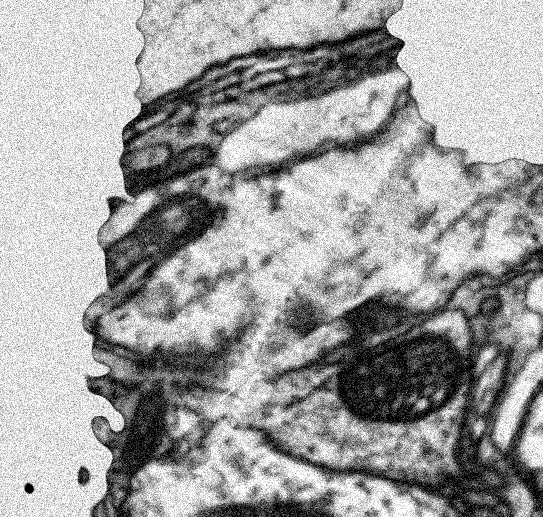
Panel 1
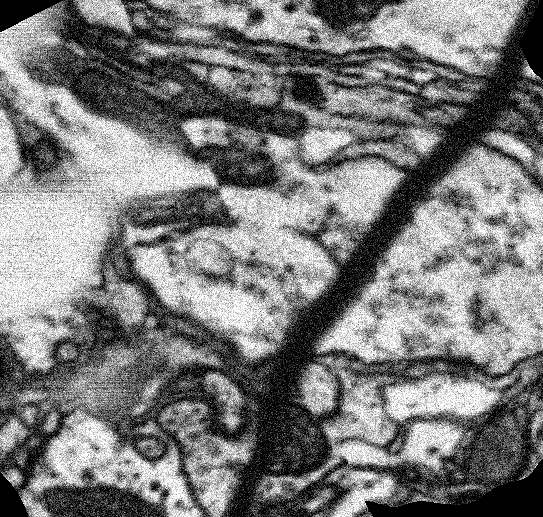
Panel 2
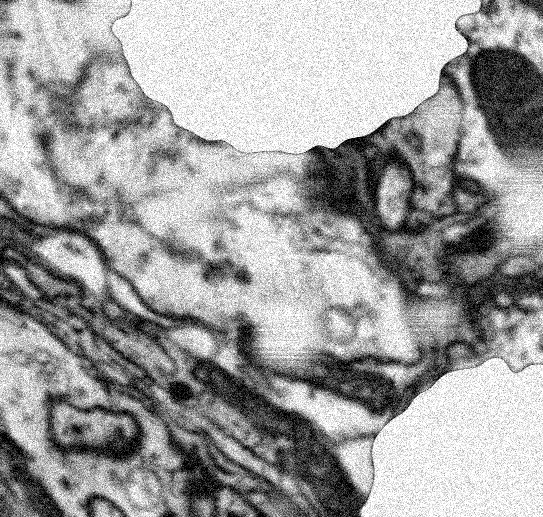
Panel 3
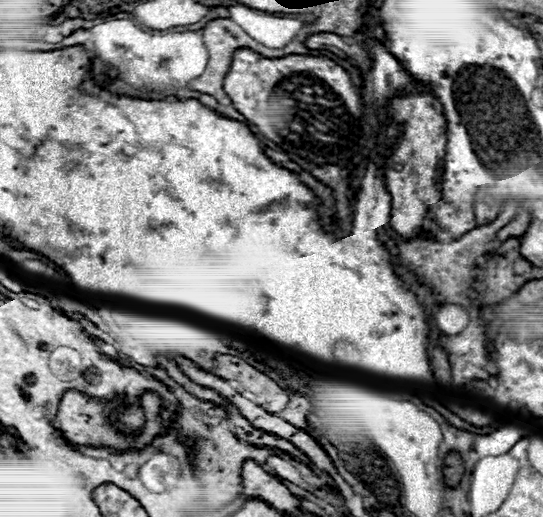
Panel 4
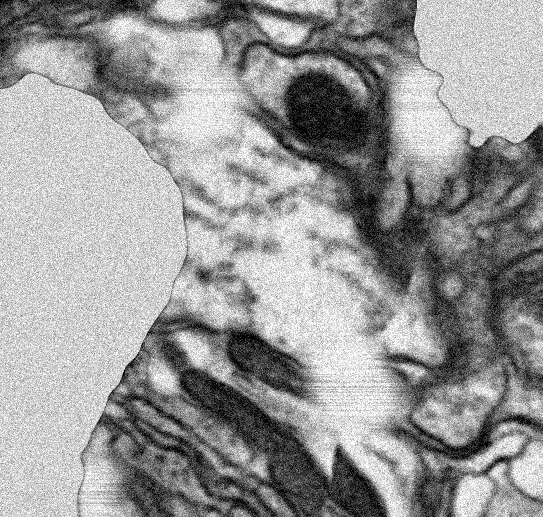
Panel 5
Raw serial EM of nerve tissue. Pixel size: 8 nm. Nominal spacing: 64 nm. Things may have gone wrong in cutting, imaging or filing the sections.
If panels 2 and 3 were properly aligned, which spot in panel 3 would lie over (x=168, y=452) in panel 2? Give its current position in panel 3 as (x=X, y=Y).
(x=459, y=177)

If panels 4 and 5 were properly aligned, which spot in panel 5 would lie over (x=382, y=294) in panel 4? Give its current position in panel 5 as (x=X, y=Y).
(x=366, y=293)

